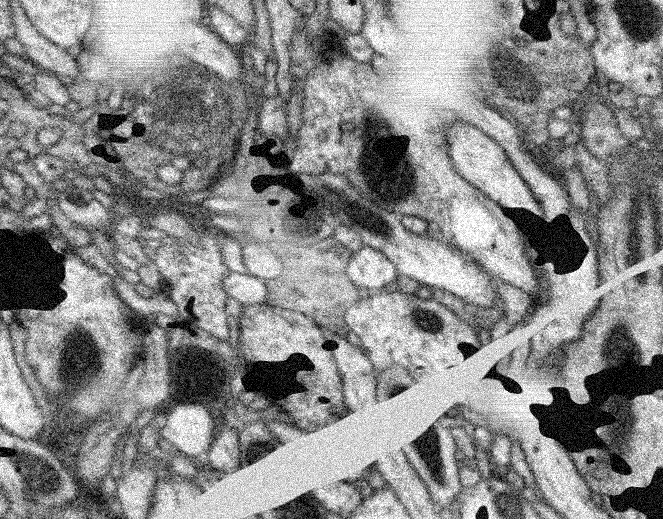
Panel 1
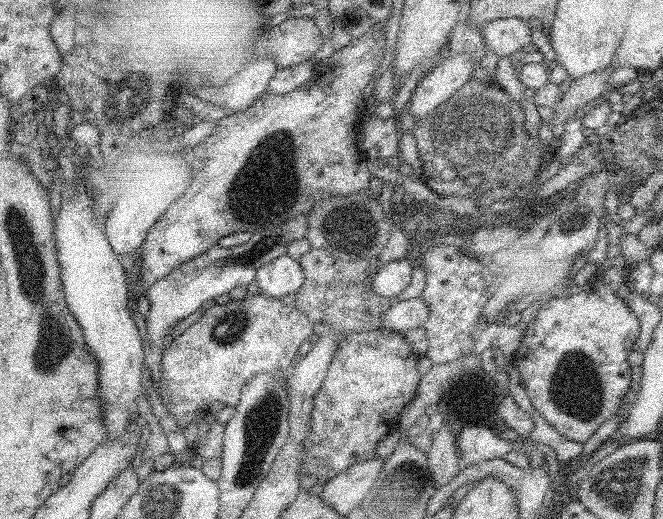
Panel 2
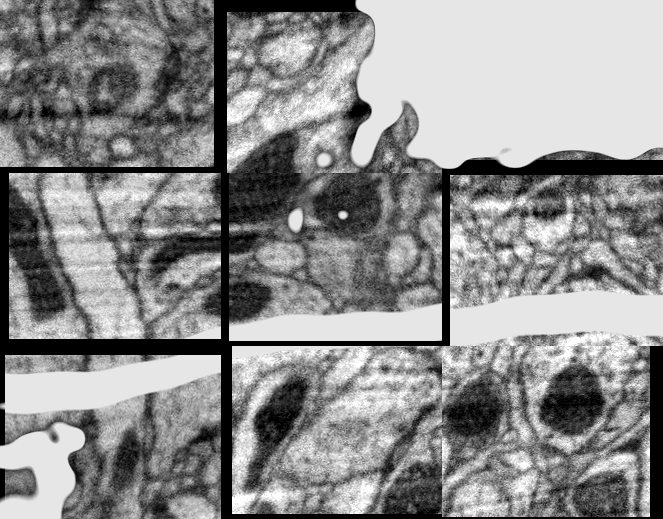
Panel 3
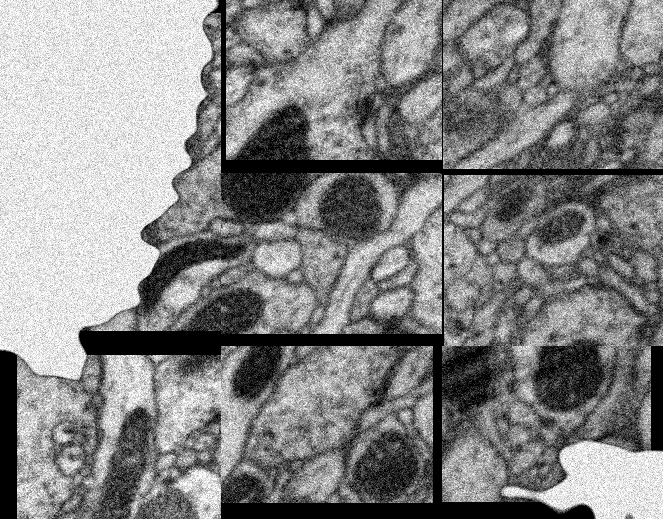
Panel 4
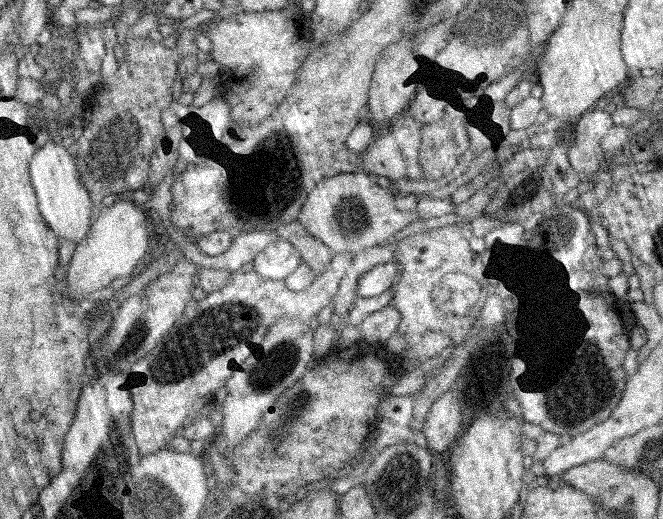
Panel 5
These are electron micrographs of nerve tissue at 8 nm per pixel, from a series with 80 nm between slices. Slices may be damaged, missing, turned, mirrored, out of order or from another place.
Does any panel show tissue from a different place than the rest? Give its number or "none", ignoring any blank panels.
none

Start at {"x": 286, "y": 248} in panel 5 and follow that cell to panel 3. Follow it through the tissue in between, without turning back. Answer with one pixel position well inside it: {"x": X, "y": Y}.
{"x": 277, "y": 256}

